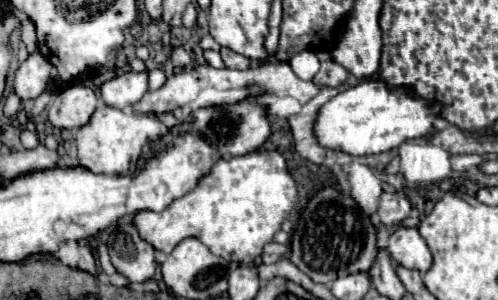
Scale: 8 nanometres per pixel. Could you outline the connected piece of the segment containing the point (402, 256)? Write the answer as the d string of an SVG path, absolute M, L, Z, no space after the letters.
M400 228L396 230L388 240L388 254L392 260L408 270L428 272L432 266L432 254L424 242L424 238L418 234L418 228Z

